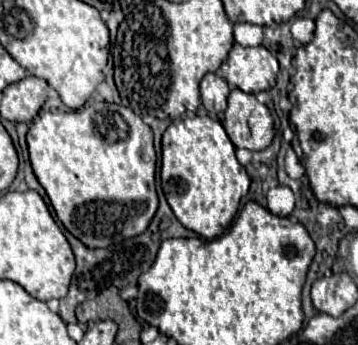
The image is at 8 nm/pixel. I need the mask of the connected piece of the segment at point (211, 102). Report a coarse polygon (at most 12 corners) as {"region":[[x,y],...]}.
{"region":[[218,74],[200,82],[202,104],[210,112],[224,112],[230,86]]}

